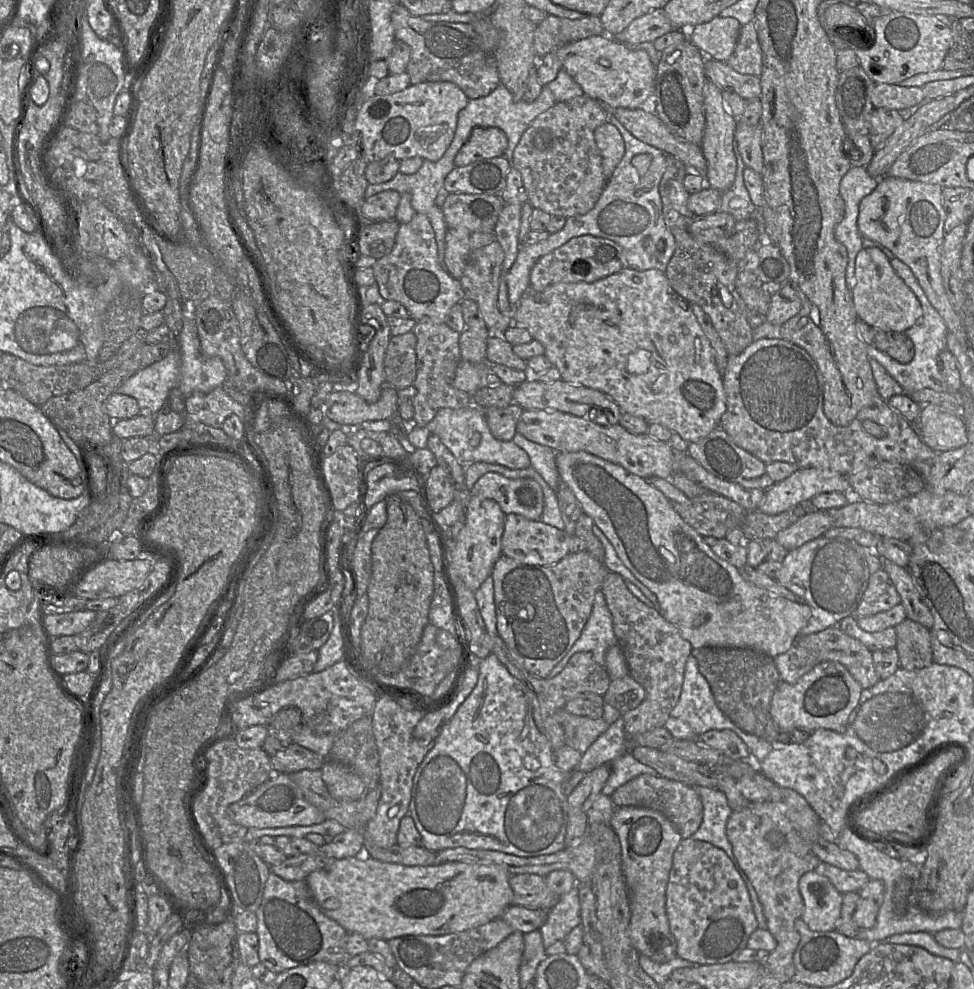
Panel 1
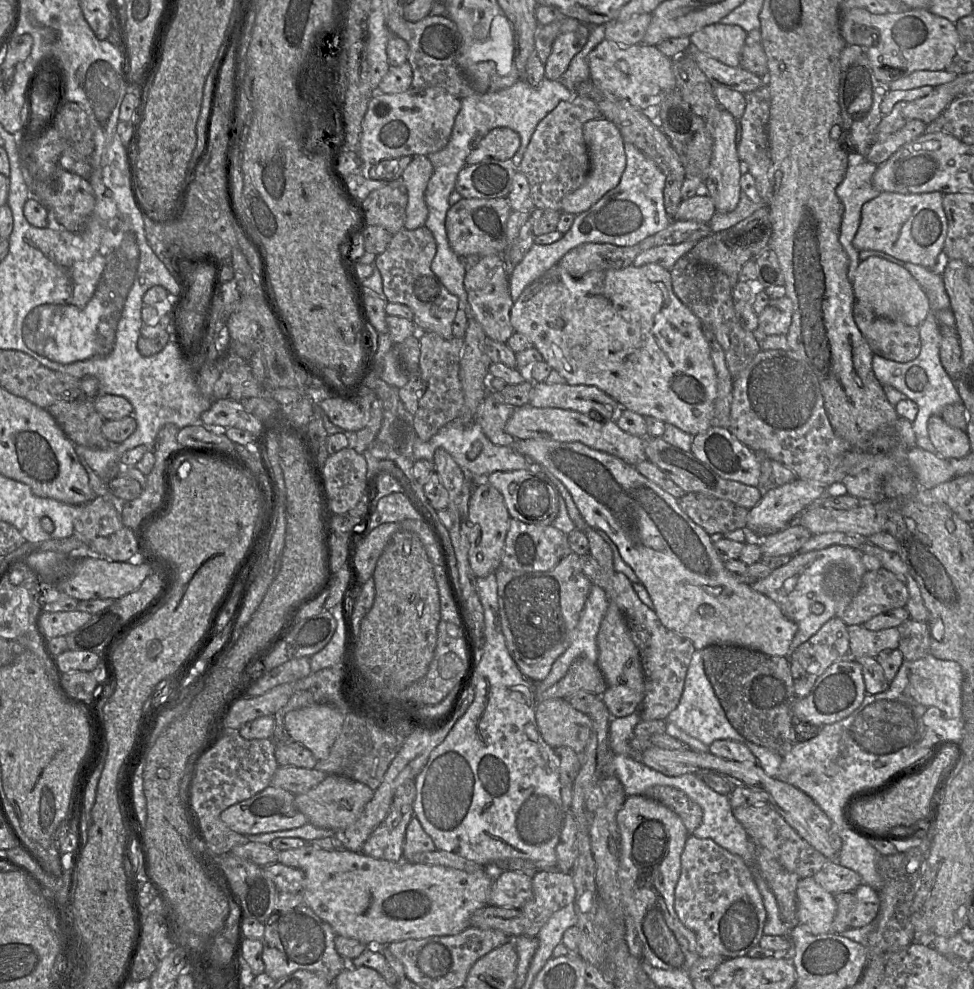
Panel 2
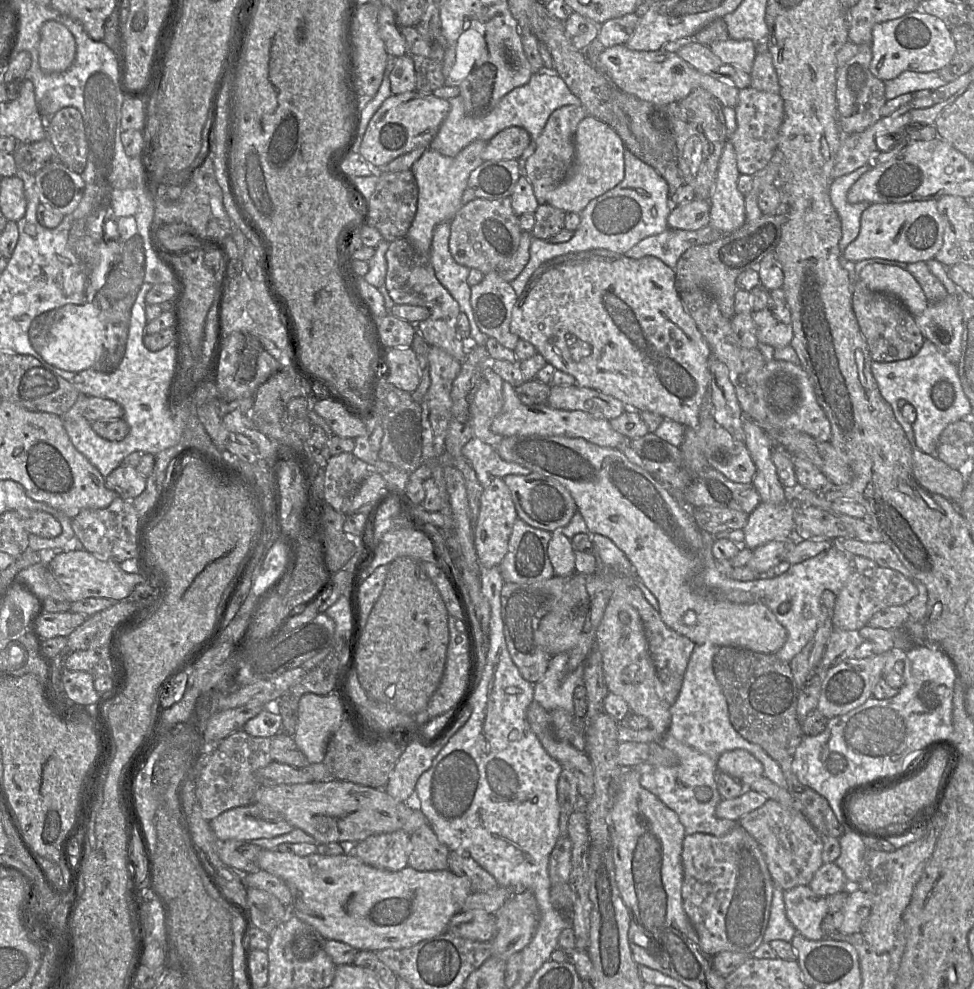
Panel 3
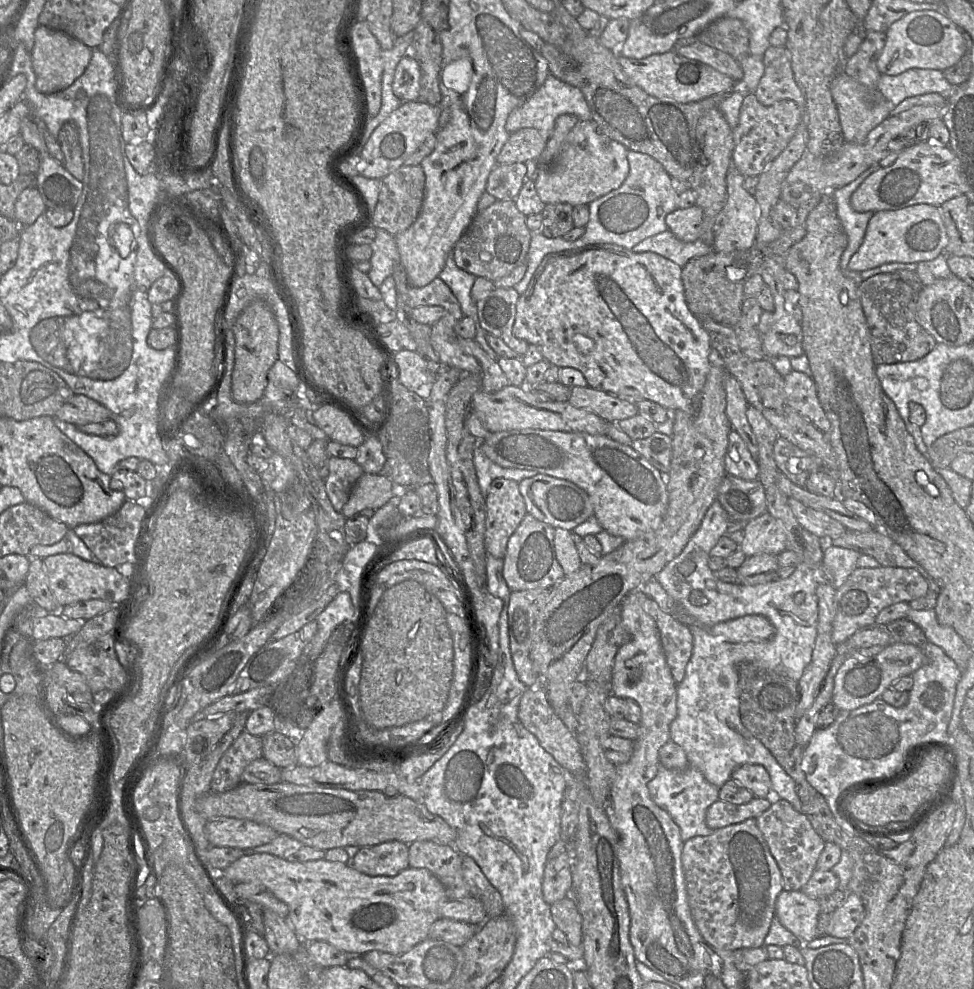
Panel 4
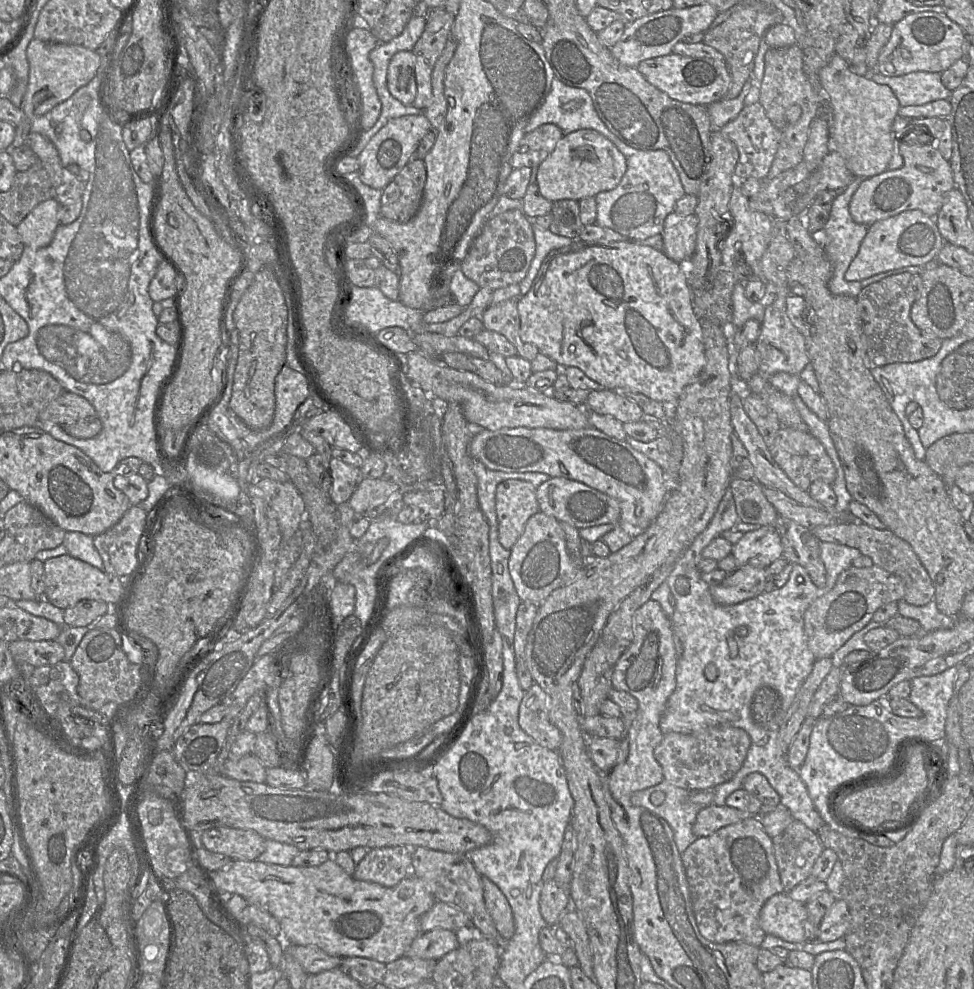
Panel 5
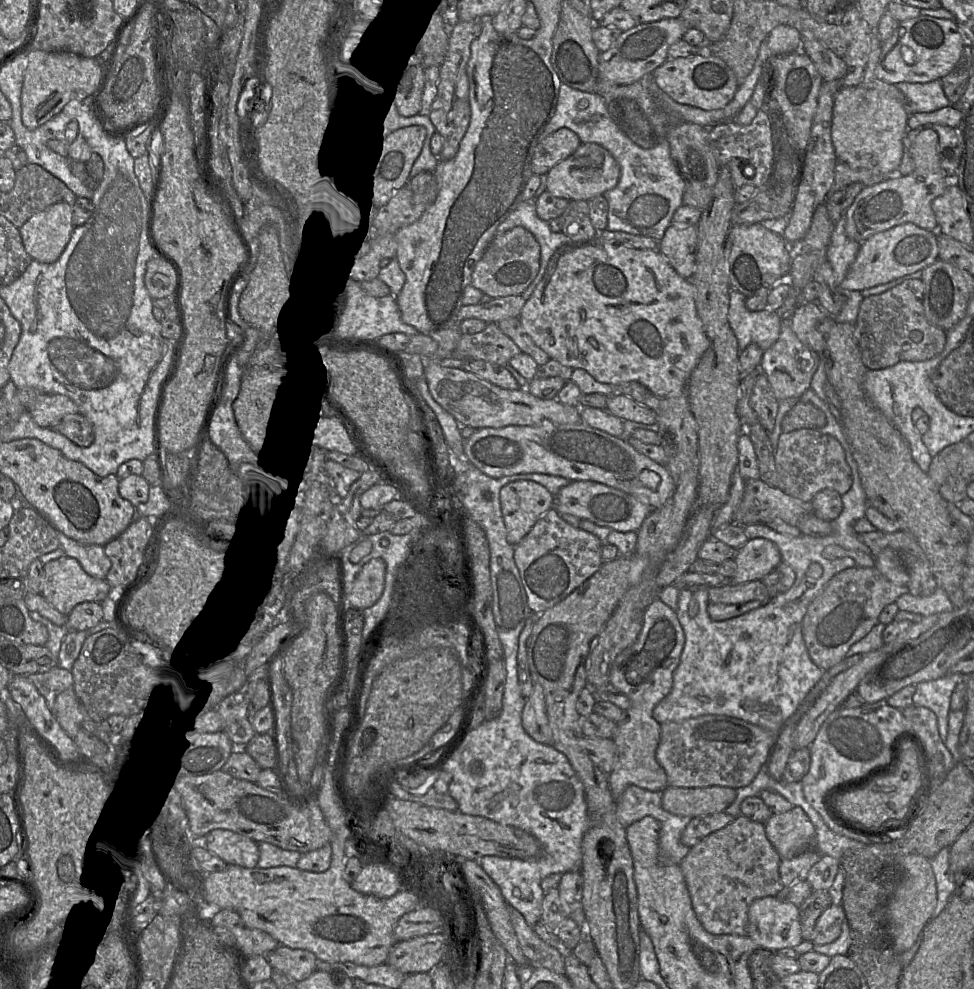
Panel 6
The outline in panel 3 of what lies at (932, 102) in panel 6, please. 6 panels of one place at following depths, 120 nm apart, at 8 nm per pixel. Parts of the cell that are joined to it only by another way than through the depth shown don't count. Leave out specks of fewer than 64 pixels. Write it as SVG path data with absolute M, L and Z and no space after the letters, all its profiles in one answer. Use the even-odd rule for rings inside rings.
M904 71L898 77L885 81L885 97L891 100L918 90L933 91L947 83L938 72Z

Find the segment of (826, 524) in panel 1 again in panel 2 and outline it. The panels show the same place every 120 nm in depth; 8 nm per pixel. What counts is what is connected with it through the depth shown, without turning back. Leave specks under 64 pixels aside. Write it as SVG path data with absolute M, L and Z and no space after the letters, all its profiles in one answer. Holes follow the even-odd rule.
M791 522L776 533L758 538L762 556L782 556L798 553L811 536L812 533L807 528L797 522Z

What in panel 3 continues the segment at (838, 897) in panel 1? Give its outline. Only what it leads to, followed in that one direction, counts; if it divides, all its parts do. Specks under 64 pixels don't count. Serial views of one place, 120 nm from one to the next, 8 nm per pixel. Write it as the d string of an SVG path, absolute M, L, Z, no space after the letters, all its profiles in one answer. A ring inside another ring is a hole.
M802 885L784 891L784 904L786 916L797 933L808 940L824 939L821 922L828 913L826 897Z

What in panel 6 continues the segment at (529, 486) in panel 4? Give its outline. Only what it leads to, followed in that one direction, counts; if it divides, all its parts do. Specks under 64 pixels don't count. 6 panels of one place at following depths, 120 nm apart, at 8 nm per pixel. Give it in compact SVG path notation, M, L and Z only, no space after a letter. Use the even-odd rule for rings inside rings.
M571 481L555 495L554 508L559 513L574 515L598 526L609 527L619 532L637 531L651 508L638 498L621 490L594 481Z

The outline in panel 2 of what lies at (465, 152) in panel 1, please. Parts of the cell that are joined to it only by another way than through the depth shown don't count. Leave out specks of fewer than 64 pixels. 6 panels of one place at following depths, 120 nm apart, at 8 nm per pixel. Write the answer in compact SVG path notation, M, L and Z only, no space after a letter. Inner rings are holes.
M497 127L481 137L466 158L466 165L476 164L485 158L511 159L520 146L519 134L507 127Z

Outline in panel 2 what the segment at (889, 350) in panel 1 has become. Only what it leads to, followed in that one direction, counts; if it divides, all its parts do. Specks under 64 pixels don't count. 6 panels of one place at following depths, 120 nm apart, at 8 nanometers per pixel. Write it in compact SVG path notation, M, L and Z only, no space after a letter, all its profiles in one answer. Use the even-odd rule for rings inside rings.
M858 301L853 306L853 318L873 354L900 363L912 361L919 355L917 327L878 317Z

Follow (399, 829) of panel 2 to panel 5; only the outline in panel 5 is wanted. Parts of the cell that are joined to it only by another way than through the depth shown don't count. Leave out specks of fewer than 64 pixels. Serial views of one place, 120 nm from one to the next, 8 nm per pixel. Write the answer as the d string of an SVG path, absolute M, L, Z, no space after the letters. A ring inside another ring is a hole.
M405 845L372 848L356 865L355 879L396 886L410 874L412 855Z

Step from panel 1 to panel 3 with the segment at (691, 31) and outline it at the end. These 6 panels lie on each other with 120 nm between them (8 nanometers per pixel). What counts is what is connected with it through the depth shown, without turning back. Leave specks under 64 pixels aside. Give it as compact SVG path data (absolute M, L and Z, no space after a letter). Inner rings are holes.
M751 40L717 41L709 46L710 50L724 63L751 73L754 59L756 57L756 44Z

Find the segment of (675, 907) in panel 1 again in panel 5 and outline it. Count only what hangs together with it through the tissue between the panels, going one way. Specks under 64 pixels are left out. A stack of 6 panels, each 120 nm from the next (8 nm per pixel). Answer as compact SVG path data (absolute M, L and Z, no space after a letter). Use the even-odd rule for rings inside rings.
M751 816L725 826L710 836L697 838L681 854L681 859L700 934L708 941L718 944L743 942L760 947L766 936L759 924L760 911L769 898L785 892L773 854L773 841L765 832L761 819Z

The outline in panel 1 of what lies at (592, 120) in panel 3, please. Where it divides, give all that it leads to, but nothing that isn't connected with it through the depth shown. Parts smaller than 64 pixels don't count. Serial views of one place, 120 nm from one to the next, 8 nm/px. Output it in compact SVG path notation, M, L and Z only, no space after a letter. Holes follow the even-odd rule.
M608 121L595 129L594 138L601 152L606 185L624 155L624 140L618 129Z

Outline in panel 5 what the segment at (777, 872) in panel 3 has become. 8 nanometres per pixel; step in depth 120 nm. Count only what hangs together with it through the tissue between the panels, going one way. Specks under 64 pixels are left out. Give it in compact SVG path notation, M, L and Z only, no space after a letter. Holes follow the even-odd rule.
M793 820L772 841L781 883L785 892L789 892L811 875L824 845L816 832L798 820Z

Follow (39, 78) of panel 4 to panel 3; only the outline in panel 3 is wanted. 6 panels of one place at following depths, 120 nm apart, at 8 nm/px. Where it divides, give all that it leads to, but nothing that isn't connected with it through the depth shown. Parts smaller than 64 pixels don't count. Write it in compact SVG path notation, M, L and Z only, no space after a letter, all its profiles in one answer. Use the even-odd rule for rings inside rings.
M46 21L40 32L38 62L46 74L67 71L76 56L76 42L72 33L61 23Z

